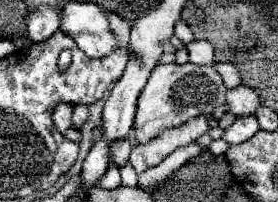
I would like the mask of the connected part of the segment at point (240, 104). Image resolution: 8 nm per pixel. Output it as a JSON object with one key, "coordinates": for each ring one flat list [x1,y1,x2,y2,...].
{"coordinates":[[245,85,227,91,229,111,233,115,237,115,237,117,241,117,241,115,255,115,255,109,259,107,259,103,261,103,259,95,253,89,245,87]]}

